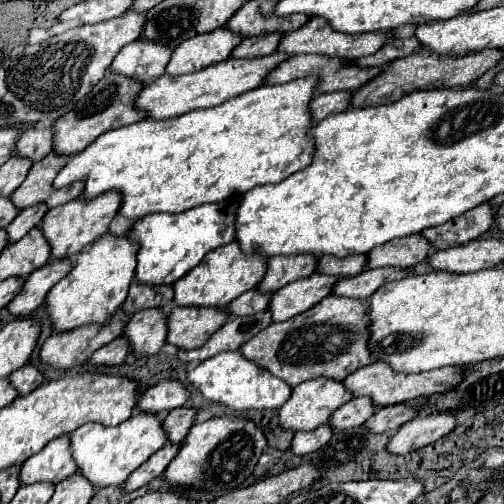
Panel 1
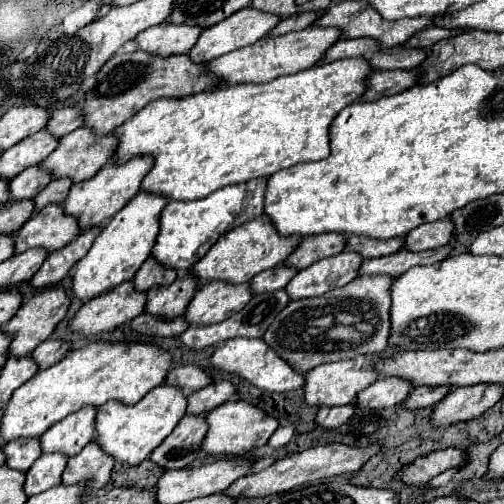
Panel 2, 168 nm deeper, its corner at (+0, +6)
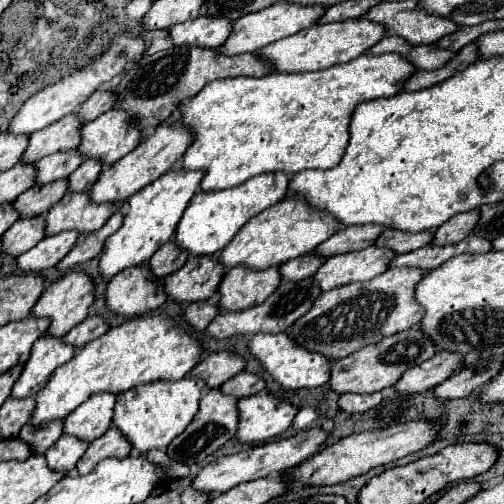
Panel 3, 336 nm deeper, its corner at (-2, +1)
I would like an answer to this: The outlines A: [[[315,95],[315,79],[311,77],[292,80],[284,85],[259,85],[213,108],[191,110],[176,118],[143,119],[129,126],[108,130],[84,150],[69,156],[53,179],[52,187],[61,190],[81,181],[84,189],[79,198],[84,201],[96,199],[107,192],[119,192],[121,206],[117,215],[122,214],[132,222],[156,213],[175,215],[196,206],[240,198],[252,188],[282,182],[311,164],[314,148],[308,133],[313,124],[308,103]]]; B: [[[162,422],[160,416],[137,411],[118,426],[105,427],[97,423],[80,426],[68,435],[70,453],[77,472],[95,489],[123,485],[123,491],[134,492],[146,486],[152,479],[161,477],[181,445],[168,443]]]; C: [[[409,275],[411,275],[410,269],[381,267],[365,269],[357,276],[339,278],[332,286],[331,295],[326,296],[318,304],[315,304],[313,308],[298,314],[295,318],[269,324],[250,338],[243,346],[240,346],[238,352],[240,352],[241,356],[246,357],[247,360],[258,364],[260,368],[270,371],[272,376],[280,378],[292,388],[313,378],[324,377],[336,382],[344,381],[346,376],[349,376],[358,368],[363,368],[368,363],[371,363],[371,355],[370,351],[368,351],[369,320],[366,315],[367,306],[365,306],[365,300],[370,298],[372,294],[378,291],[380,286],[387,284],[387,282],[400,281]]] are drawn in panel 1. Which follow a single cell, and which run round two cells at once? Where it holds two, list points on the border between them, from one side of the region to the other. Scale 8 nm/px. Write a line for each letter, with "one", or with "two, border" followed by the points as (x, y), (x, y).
A: one
B: two, border (167, 443), (138, 465), (127, 476), (123, 484)
C: two, border (331, 295), (354, 297), (364, 301)

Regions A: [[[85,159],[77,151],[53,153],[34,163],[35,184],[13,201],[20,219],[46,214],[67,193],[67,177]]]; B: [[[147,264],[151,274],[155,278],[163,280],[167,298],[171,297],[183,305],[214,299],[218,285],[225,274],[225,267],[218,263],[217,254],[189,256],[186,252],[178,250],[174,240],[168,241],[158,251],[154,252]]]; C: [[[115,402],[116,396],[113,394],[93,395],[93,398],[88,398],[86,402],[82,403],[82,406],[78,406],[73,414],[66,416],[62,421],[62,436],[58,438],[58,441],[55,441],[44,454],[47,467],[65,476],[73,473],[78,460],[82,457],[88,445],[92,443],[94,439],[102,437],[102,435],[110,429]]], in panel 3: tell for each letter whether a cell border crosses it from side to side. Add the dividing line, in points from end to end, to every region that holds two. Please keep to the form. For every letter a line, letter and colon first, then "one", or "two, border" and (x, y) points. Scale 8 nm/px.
A: two, border (66, 179), (61, 178), (44, 185), (34, 184)
B: two, border (189, 256), (177, 270), (162, 279)
C: two, border (63, 434), (69, 434), (72, 437), (89, 443)

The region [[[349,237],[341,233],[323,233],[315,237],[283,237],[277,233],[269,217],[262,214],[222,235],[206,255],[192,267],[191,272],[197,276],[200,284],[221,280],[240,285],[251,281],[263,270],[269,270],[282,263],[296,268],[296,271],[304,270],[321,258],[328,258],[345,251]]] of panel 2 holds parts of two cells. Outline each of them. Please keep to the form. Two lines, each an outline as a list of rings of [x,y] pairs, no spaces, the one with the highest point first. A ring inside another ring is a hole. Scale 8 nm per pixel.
[[[262,214],[222,235],[206,255],[192,267],[191,272],[197,276],[200,284],[221,280],[240,285],[240,283],[251,281],[263,270],[285,263],[301,241],[301,236],[283,237],[277,233],[273,222]]]
[[[323,233],[315,237],[302,237],[299,246],[285,261],[287,266],[296,268],[296,271],[308,268],[321,258],[328,258],[345,251],[349,235],[341,233]]]

